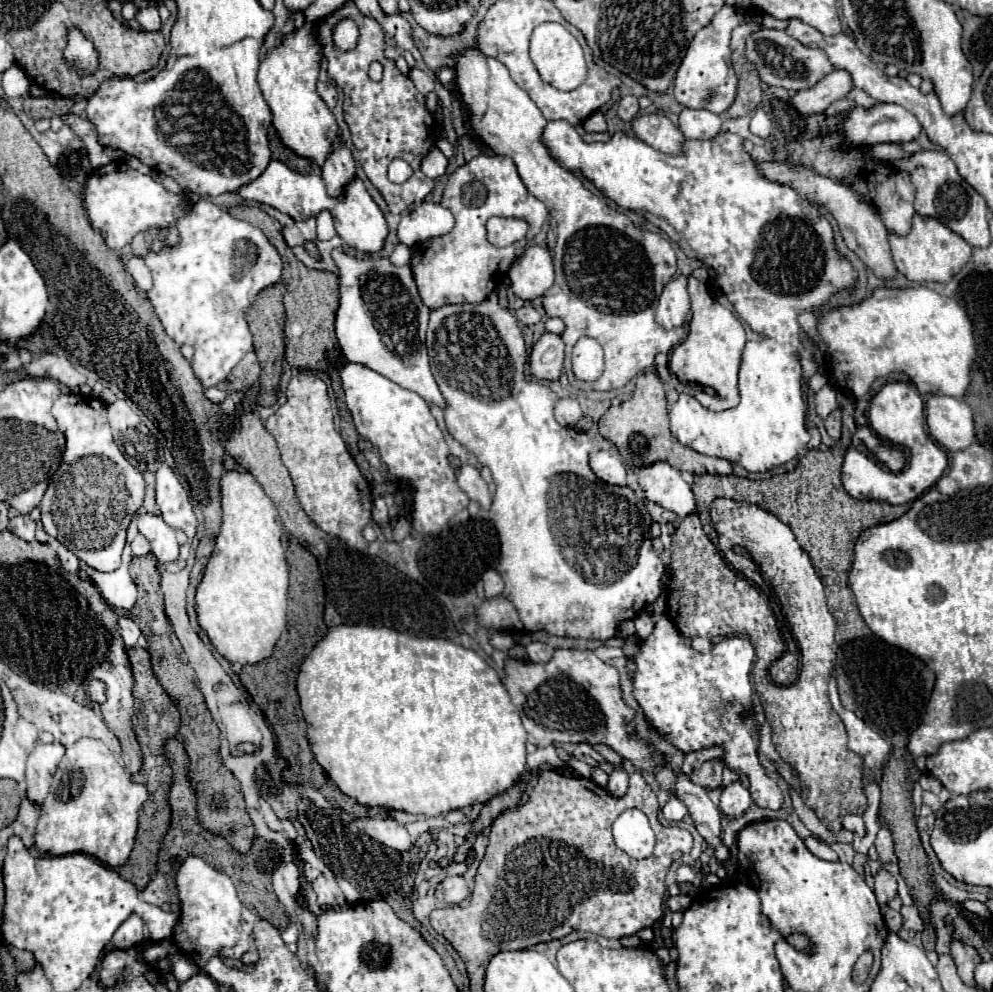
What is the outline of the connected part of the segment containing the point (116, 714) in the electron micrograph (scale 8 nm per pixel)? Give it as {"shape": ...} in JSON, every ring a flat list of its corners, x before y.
{"shape":[[110,645,110,653,106,657,102,665,98,665,96,669,92,669,90,673,92,677,100,679,106,683,106,701,102,703,102,717,104,717,104,723,106,727,118,737,120,741,120,747,122,747,122,759,126,763,126,769,130,773,138,773,140,767,142,767,142,751,140,751,140,745,134,737,134,731,132,731,132,685,134,685,134,679,132,679,132,669,130,669,130,661,128,661,128,655,126,655,126,649,124,645]]}

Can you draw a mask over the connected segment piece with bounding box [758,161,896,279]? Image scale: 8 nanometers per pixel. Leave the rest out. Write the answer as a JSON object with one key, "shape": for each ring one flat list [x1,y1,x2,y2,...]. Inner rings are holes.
{"shape":[[774,161,772,163,758,163,758,165,760,165,764,177,768,177,768,179,772,179,776,183,790,185,806,201,826,207,834,215,834,219,838,221,840,233,842,233,844,243,848,245,848,249,852,249,876,277,880,277,880,279,894,279,896,277,896,265,894,265,894,259,892,259,892,253,890,253,890,245,888,245,888,231,882,225,882,221,878,219,876,211,868,203,860,201,858,193,854,193,852,189,848,189,848,187,844,187,840,183,834,183,832,179,816,175,808,167,794,167,792,163,774,163]]}

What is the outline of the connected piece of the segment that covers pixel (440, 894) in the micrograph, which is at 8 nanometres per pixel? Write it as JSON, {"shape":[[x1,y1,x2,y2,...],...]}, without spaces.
{"shape":[[446,877,436,889,436,897,440,901,454,903,454,905,464,901,468,895,470,895,470,889,468,889,464,877]]}

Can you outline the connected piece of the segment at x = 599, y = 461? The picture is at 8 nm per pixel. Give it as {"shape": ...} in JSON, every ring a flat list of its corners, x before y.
{"shape":[[598,451,590,455,590,467,596,477,610,485,626,485,626,465,620,455,608,451]]}

